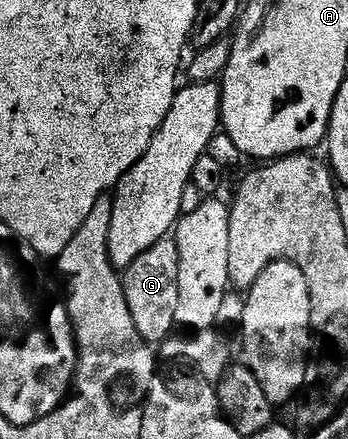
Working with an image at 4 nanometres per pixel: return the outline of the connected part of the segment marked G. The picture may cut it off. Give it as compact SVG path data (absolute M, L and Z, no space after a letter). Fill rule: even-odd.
M167 238L144 250L132 266L121 273L124 298L128 298L128 310L132 310L132 322L151 346L161 346L176 332L176 306L180 302L180 250L177 239Z

